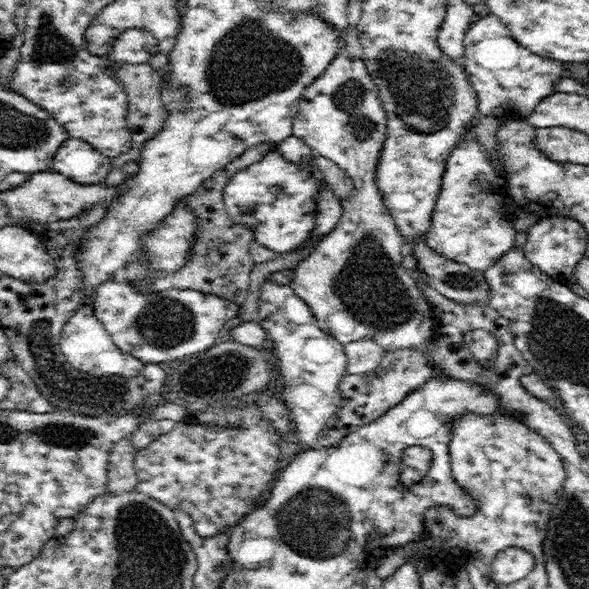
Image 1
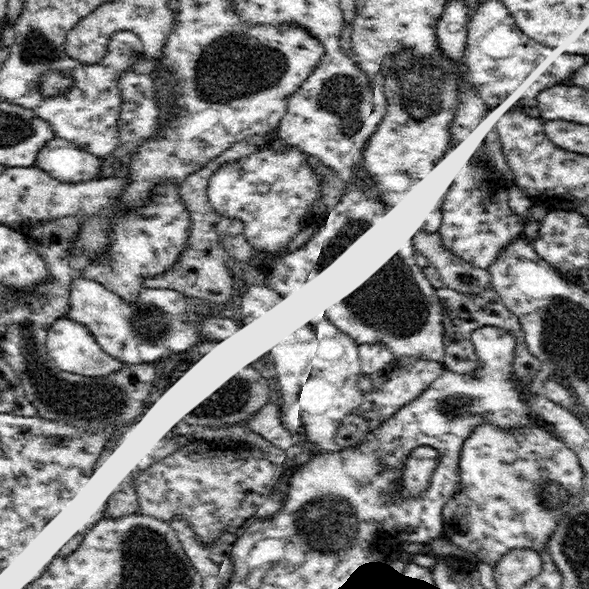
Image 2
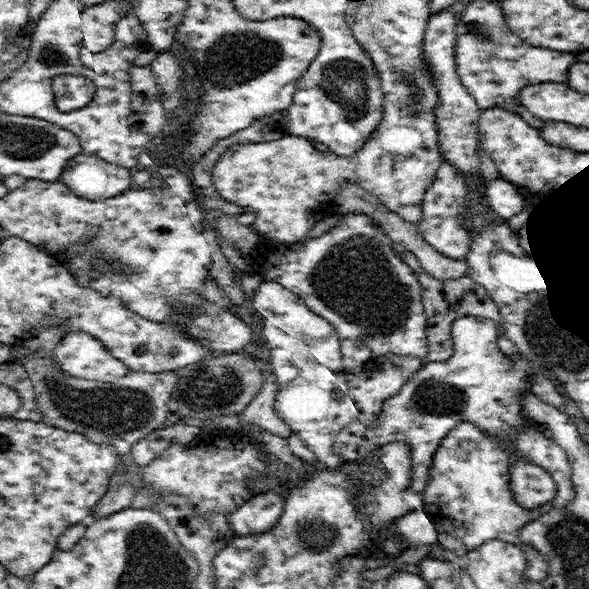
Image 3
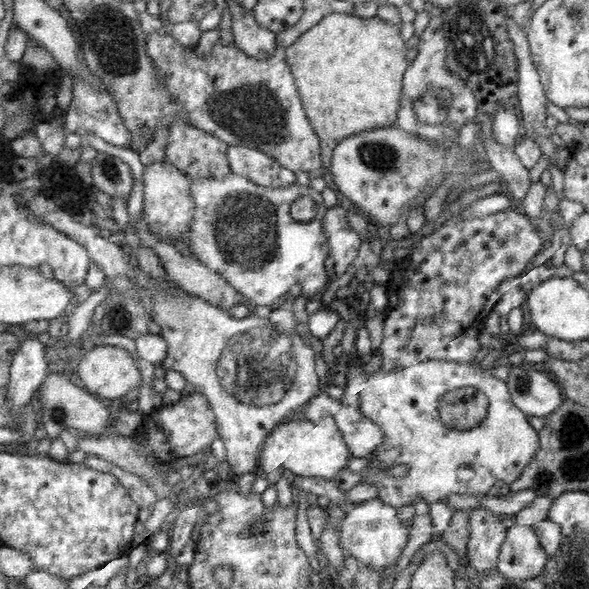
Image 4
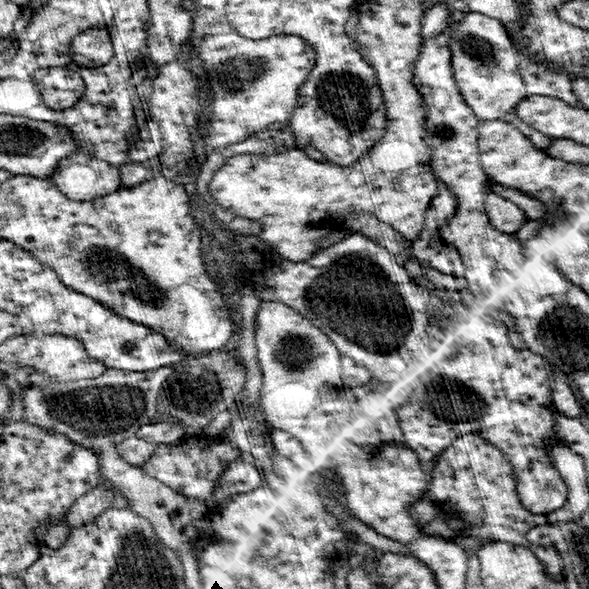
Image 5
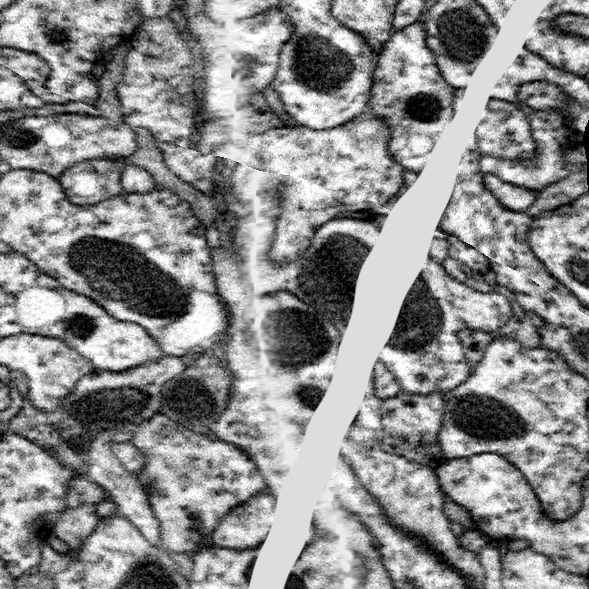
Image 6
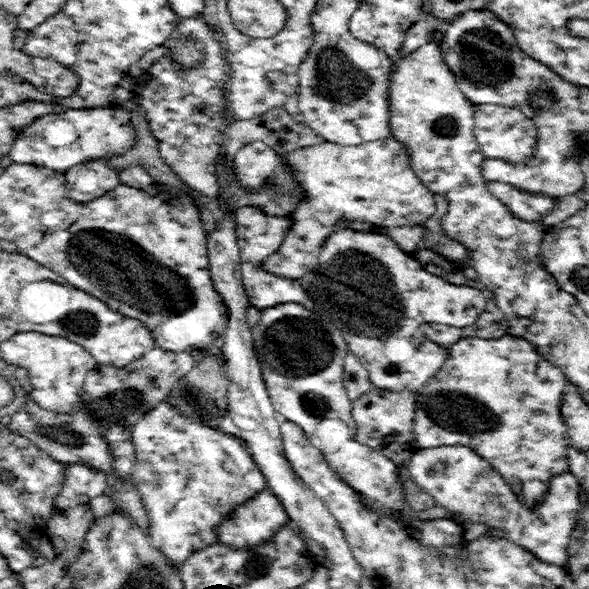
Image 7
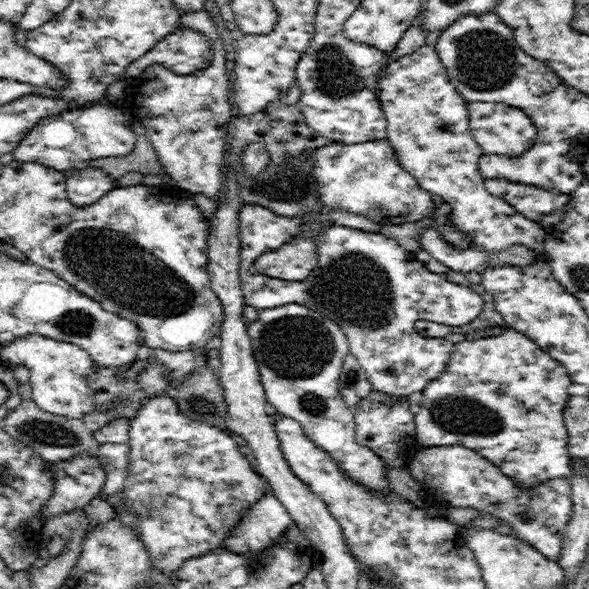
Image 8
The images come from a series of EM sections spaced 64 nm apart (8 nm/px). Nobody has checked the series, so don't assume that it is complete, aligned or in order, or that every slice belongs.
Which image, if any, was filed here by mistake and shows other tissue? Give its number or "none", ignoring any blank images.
4

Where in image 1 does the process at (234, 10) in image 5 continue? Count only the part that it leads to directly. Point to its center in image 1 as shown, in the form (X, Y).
(355, 282)

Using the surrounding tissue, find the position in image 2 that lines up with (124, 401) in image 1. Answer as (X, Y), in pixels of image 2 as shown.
(113, 404)

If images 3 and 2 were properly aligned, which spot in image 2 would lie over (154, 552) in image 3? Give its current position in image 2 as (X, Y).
(153, 562)

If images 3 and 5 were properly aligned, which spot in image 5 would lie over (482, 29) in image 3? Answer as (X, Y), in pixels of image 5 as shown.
(482, 44)

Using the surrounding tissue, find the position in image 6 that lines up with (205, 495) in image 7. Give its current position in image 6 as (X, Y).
(205, 502)

